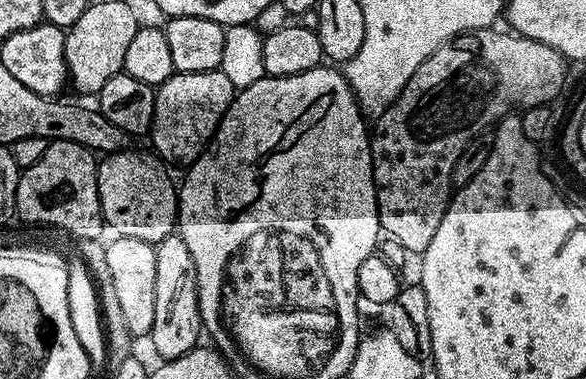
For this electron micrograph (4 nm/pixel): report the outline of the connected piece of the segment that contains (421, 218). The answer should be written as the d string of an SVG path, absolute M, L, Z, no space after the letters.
M497 27L474 29L468 33L461 33L458 37L453 37L447 43L443 43L423 62L419 67L419 71L415 71L415 75L411 75L411 79L407 79L401 94L391 102L382 117L376 118L374 125L377 126L372 126L369 138L369 154L373 160L373 186L377 192L377 214L381 224L381 232L397 240L405 249L406 254L413 255L414 253L414 255L420 255L424 253L427 243L431 243L432 237L435 236L439 223L443 223L443 215L447 211L451 196L453 168L458 159L463 155L463 147L467 147L467 143L471 143L473 137L477 137L479 134L486 132L490 127L496 126L501 118L510 116L516 110L513 109L516 105L528 107L530 105L550 104L554 100L552 97L565 85L565 65L567 66L567 59L562 53L547 47L543 43L532 41L512 31L504 32L500 33Z

